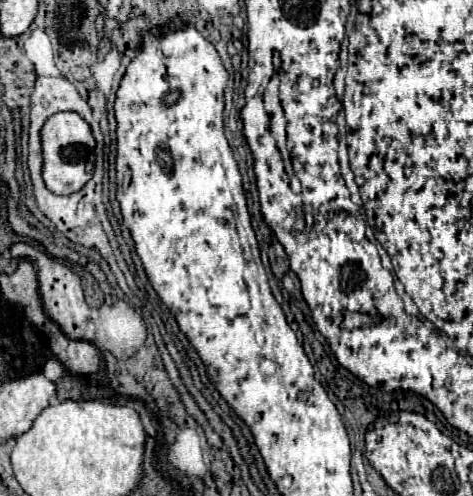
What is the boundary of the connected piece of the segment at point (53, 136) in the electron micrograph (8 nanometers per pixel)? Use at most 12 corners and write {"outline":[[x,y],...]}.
{"outline":[[75,112],[43,130],[43,180],[79,192],[95,170],[91,126]]}

